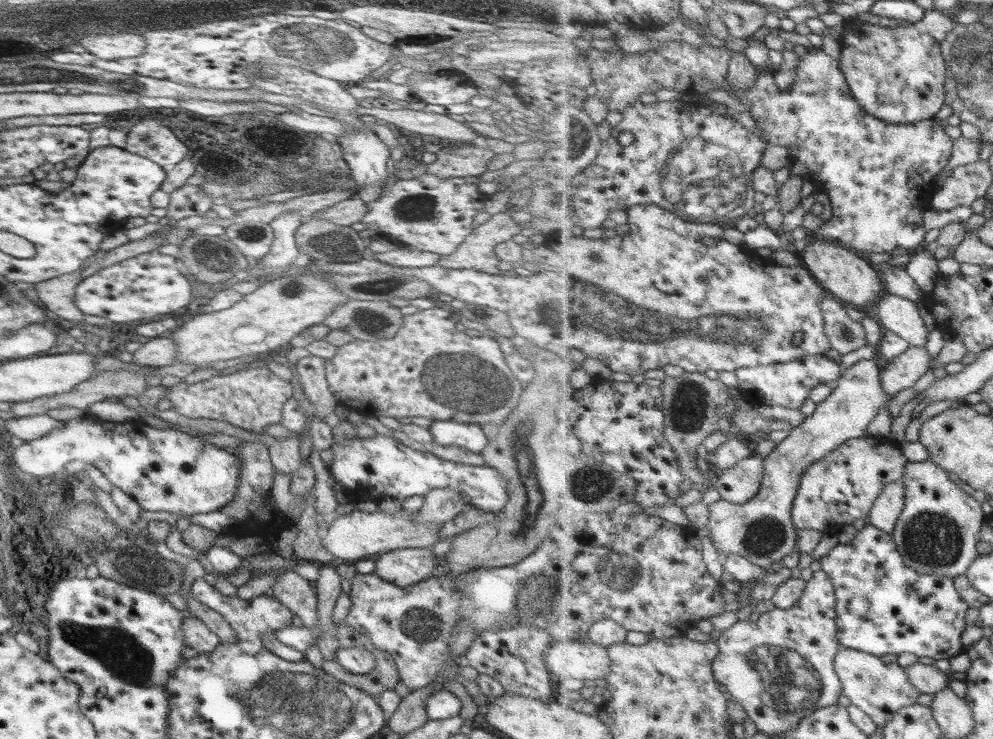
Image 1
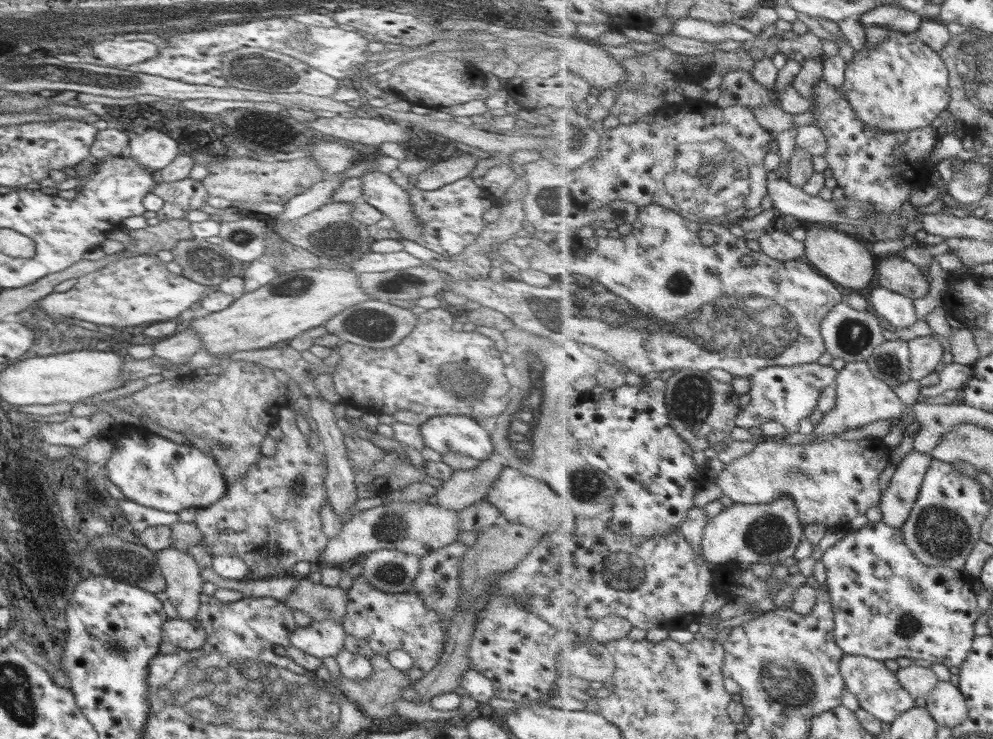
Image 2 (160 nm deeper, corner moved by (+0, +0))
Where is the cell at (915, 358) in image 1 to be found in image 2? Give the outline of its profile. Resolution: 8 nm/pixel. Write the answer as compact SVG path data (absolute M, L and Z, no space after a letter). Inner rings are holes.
M933 335L918 336L908 341L911 351L912 378L923 380L925 376L938 372L943 360L943 346Z

